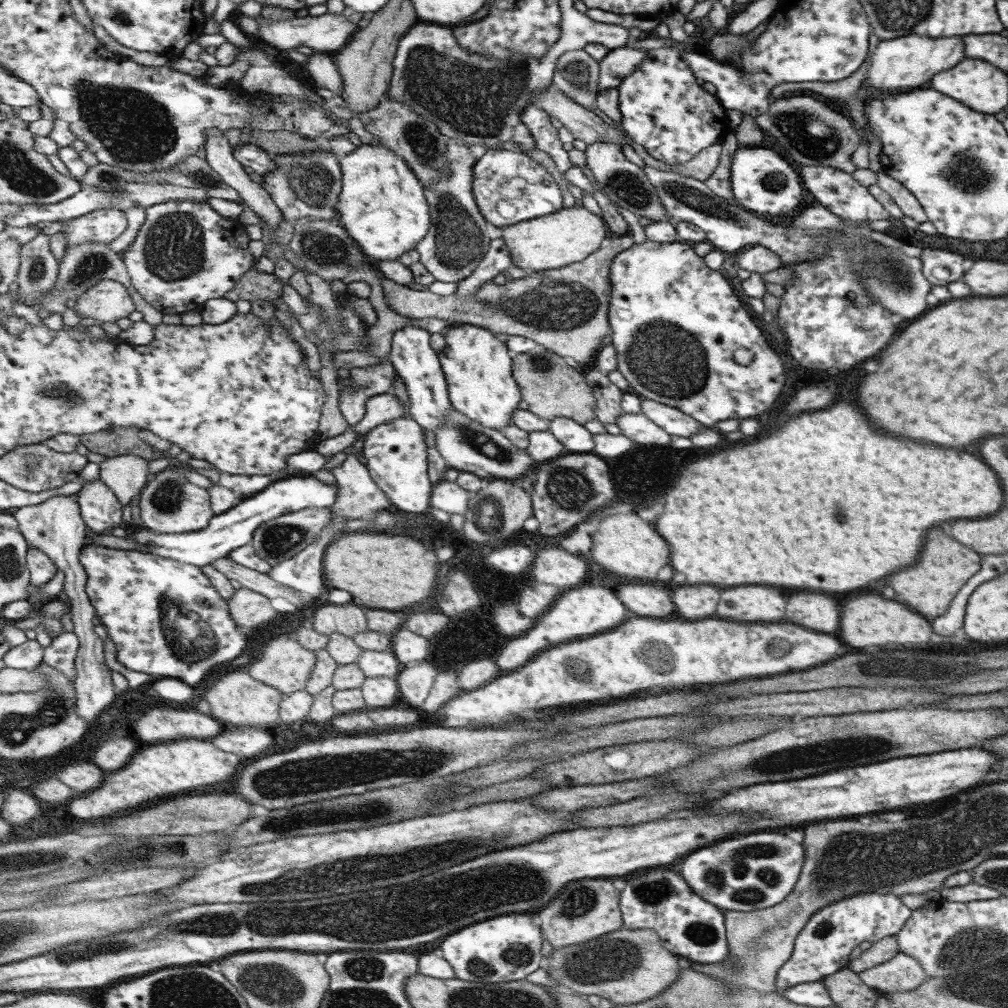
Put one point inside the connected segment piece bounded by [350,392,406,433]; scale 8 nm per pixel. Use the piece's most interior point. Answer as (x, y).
(382, 408)

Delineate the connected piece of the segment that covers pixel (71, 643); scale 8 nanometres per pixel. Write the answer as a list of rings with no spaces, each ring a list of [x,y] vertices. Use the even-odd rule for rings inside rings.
[[[74,630],[62,632],[45,648],[43,661],[64,672],[69,678],[76,680],[78,673],[76,660],[79,656],[79,648],[80,640]]]

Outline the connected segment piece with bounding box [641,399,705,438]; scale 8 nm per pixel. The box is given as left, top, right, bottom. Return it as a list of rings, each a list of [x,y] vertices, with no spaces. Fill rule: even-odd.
[[[645,399],[641,401],[641,412],[651,419],[653,424],[656,424],[661,430],[664,430],[667,434],[673,436],[687,437],[694,432],[697,432],[700,428],[703,428],[702,424],[699,424],[696,420],[693,420],[690,416],[683,414],[680,410],[665,406],[664,404],[655,402],[654,400]]]

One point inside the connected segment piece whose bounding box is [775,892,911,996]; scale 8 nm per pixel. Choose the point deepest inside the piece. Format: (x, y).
(822, 947)

